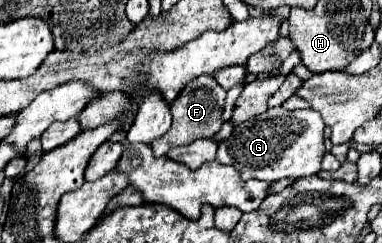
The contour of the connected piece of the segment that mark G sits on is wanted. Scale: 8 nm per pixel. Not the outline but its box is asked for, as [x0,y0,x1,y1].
[216,107,326,181]

